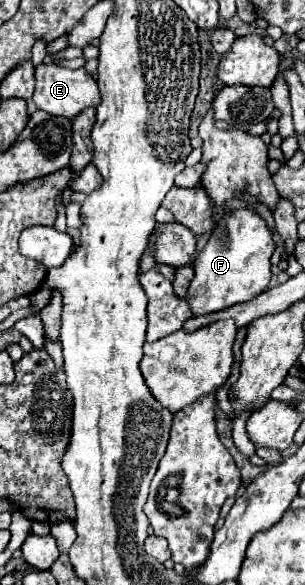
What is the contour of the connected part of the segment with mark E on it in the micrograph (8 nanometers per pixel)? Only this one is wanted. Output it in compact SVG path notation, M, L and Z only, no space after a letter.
M39 64L35 68L35 94L33 94L33 102L35 102L35 106L39 110L49 112L51 116L61 116L61 118L73 120L83 110L97 108L101 98L99 98L97 82L83 68L69 70L69 68L59 68L55 64Z

